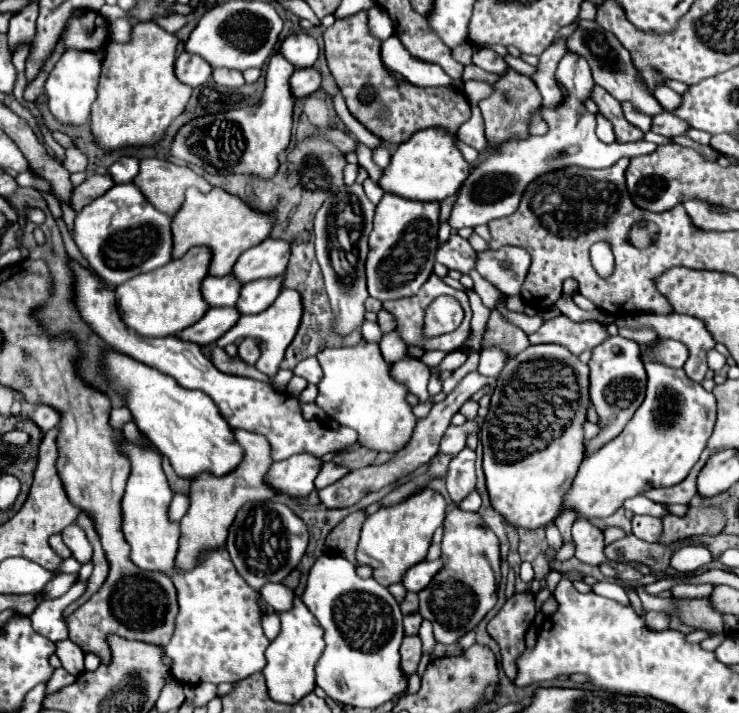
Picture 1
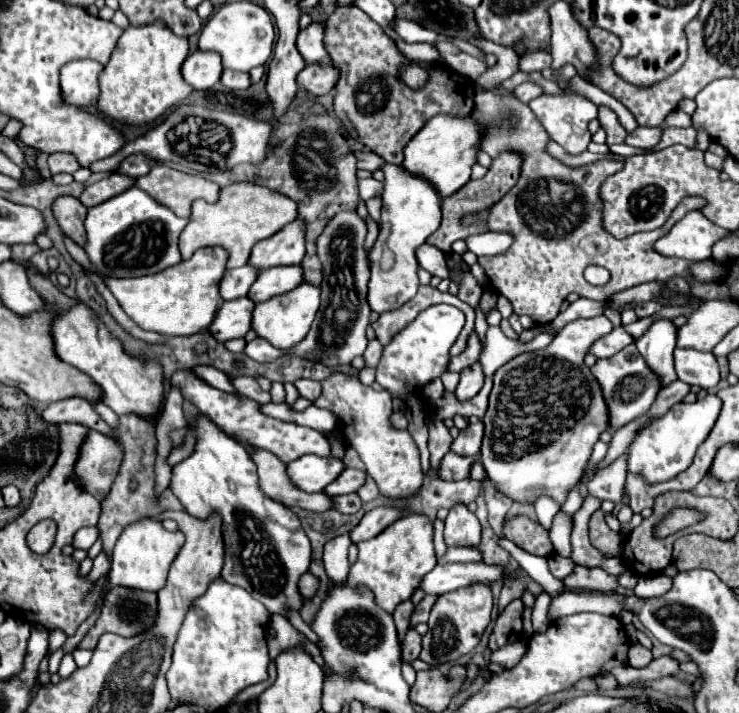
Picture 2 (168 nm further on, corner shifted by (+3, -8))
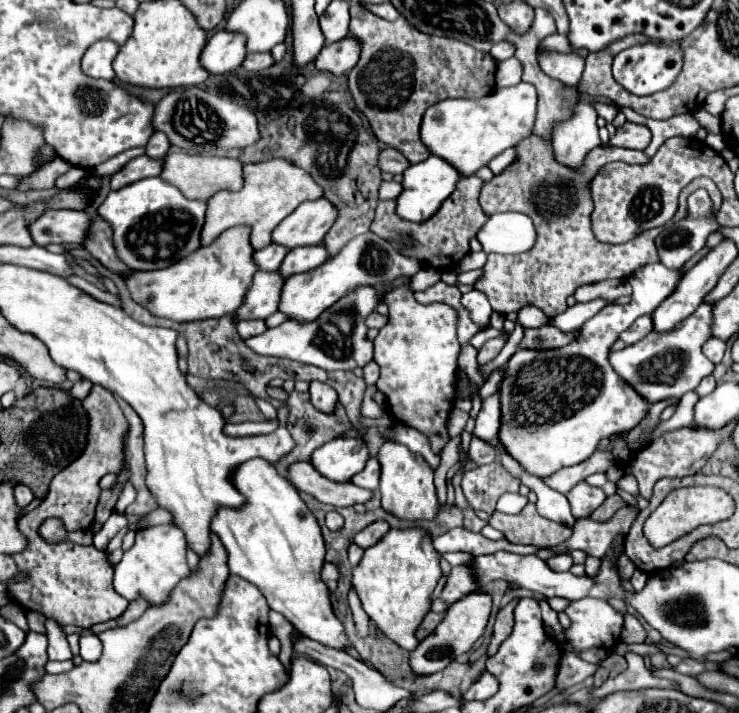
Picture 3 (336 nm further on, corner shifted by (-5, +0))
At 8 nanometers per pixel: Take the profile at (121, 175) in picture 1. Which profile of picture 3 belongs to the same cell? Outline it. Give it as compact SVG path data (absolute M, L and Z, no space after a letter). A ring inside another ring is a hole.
M155 132L151 138L149 138L149 142L147 142L147 146L145 146L145 154L149 156L149 158L163 158L167 152L169 152L169 140L167 140L167 136L163 134L163 132Z

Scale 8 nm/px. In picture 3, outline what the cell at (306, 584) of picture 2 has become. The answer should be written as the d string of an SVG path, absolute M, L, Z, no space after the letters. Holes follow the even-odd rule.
M325 564L323 570L321 570L321 580L327 584L327 588L333 592L337 588L337 580L339 580L339 572L337 572L337 566L333 564Z

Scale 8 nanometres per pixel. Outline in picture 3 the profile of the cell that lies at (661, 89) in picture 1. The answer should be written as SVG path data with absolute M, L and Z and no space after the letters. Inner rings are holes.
M697 110L697 114L693 114L697 118L697 122L703 126L703 128L709 129L714 134L721 133L721 119L709 114L706 110Z

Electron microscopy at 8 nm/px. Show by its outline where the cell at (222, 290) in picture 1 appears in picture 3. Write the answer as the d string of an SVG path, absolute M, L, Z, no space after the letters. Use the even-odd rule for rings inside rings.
M269 244L269 248L257 250L253 254L253 258L261 272L275 272L279 268L281 260L285 258L285 254L287 254L287 248L281 248L279 244Z

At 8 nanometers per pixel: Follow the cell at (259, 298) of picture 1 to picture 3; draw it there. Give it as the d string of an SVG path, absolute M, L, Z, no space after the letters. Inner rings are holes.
M323 244L319 246L303 246L303 248L293 248L293 252L289 252L285 256L285 260L279 266L279 274L287 280L289 276L295 276L299 272L309 272L313 268L317 268L319 264L323 264L327 260L327 250L323 248Z

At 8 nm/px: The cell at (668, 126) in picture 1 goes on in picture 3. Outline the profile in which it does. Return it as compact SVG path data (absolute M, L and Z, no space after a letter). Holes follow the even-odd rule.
M625 122L621 128L617 128L617 134L609 140L609 146L623 146L631 150L643 150L651 142L651 130L643 124Z

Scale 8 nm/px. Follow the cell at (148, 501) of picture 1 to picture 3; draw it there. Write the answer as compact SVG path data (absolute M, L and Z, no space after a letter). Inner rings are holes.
M173 524L137 530L135 544L123 554L123 560L115 566L113 580L115 590L129 602L135 598L145 598L151 604L165 602L169 592L177 586L177 582L189 576L191 572L185 560L185 548L187 548L185 534L179 528L173 528Z

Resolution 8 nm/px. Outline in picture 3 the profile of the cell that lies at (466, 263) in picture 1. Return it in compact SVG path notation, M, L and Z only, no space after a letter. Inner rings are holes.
M471 290L469 294L463 294L461 298L463 306L471 312L471 320L475 324L481 324L483 328L489 324L489 316L491 316L491 304L487 300L487 296L483 292L477 292L477 290Z

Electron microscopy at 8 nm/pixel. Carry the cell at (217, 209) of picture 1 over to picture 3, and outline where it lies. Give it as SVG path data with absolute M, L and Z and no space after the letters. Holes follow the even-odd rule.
M275 158L257 164L243 166L243 188L237 192L217 192L207 200L205 228L201 230L201 246L209 246L223 230L233 226L249 226L251 228L251 246L253 250L261 250L271 244L273 228L287 218L299 204L317 200L323 196L323 190L313 184L313 178L301 168L293 166L287 160Z

